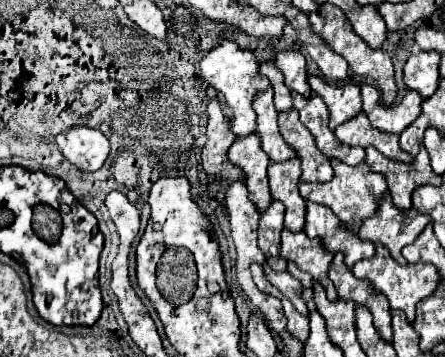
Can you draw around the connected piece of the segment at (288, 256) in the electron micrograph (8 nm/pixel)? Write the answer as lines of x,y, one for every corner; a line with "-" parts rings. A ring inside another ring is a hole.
284,229
282,231
282,257
286,261
294,261
300,269
308,271
314,277
314,281
318,281
326,289
330,299
338,297
332,281
328,279
328,267
334,255
322,245
322,239
310,239
308,235
304,235
304,231
292,233

